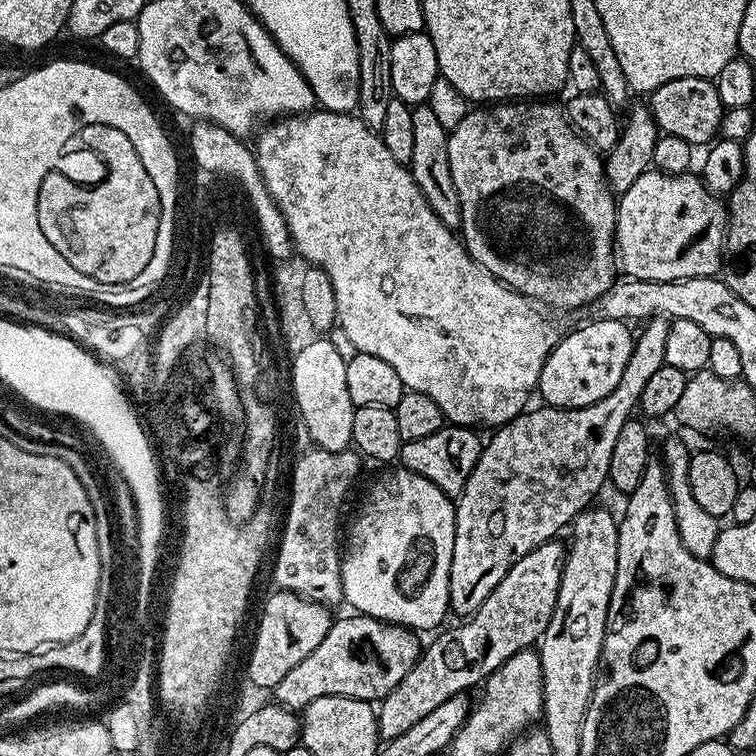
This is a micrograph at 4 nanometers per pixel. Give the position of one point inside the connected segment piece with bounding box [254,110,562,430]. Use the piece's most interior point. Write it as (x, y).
(407, 290)

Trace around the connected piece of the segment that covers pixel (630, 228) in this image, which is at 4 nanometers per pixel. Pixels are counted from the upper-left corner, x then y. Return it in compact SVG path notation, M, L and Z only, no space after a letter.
M649 170L630 190L619 193L614 251L625 277L670 282L716 276L721 271L726 208L705 188L699 175L692 175L671 176Z

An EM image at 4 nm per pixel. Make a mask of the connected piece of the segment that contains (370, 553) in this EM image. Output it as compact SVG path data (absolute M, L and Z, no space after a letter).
M397 467L397 472L388 472L368 493L352 520L352 525L346 528L346 543L342 548L342 559L340 561L340 573L342 574L342 590L344 600L349 604L349 609L355 610L359 615L372 616L376 620L383 620L385 624L398 624L405 628L421 630L420 628L436 628L444 620L444 615L449 615L448 599L450 598L450 558L454 558L455 538L455 514L456 504L453 497L447 496L434 482L428 478L422 478L422 474L414 474L407 468Z

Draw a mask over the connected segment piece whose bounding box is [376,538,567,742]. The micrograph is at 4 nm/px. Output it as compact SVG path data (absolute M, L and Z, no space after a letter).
M556 538L549 540L528 552L525 557L518 558L518 562L510 566L506 578L502 578L502 582L498 582L498 586L490 590L490 598L486 598L486 602L478 606L475 614L461 623L464 625L453 636L444 636L421 651L420 658L410 670L410 674L406 674L406 678L402 678L402 682L398 682L398 686L394 686L394 690L390 690L390 694L379 701L376 721L381 741L387 742L398 738L398 734L406 734L406 730L410 730L414 722L422 722L422 718L426 718L430 710L442 706L446 698L454 698L467 693L467 688L475 689L483 685L488 675L498 670L498 666L502 666L502 662L514 658L514 654L529 651L543 637L546 626L550 626L554 606L557 605L558 586L561 585L567 556L565 545L560 545L560 542Z

